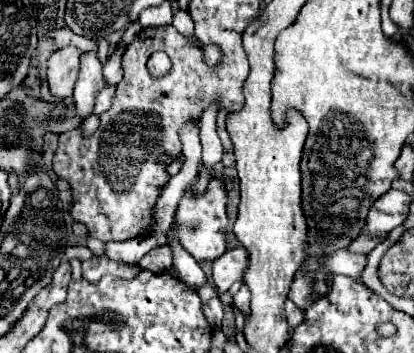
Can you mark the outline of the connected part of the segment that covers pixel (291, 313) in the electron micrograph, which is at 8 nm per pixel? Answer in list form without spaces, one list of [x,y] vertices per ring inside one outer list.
[[[286,299],[286,321],[288,321],[290,329],[294,329],[302,323],[302,311],[290,299]]]

